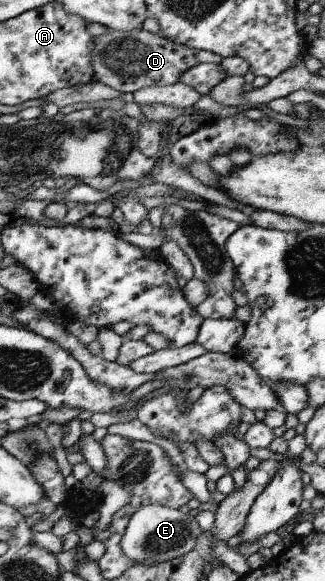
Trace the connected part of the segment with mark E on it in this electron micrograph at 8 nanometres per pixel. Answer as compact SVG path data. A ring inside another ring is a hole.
M159 504L137 508L129 517L120 539L120 549L133 561L166 562L189 553L202 534L195 519L180 510Z

